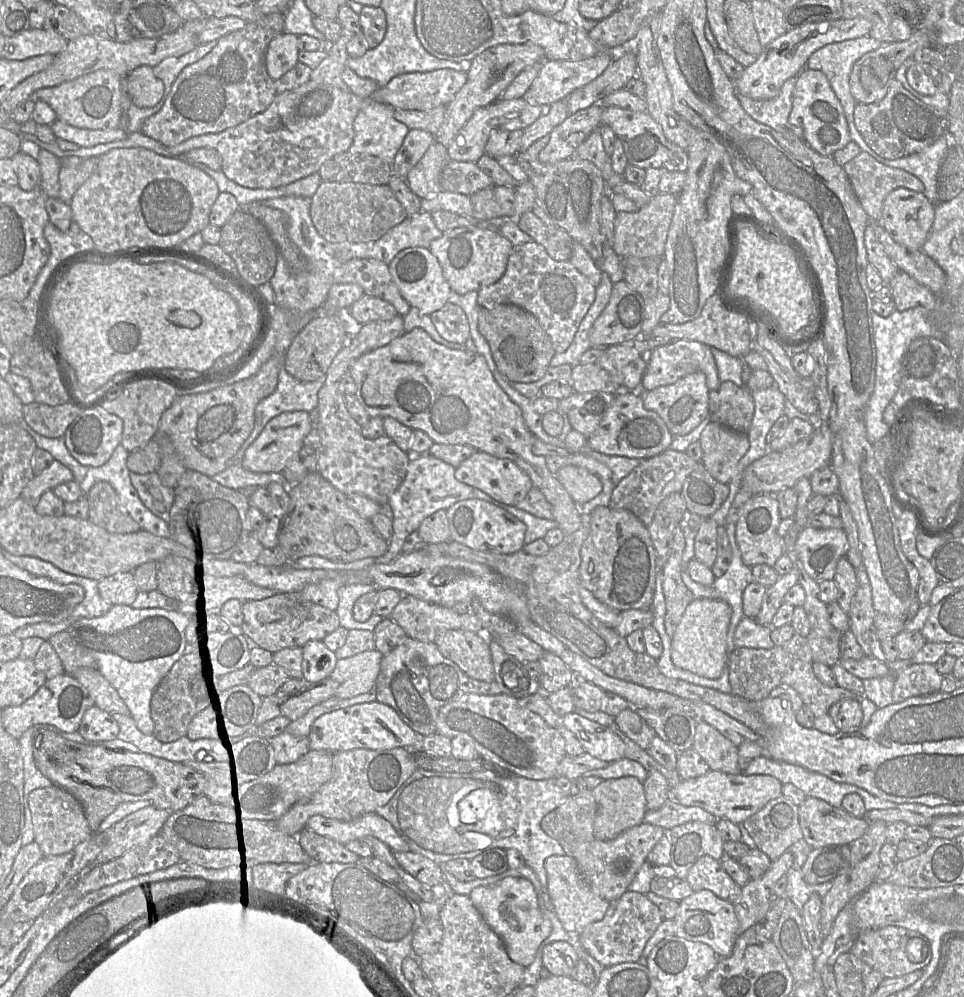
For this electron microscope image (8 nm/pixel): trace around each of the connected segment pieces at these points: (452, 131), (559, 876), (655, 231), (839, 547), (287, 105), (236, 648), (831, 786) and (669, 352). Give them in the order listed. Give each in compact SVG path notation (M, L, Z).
M525 43L499 44L485 49L471 61L460 61L468 67L467 81L453 100L447 104L445 120L435 136L435 141L448 147L478 108L501 99L502 94L520 72L532 66L540 66L544 60L545 51L542 47Z
M549 856L544 868L547 875L548 894L553 910L562 927L571 937L577 937L586 926L601 920L610 902L595 895L585 883L578 869L576 860L570 856Z
M657 193L649 202L634 212L616 212L612 248L620 258L663 257L668 229L673 216L677 195Z
M806 526L798 536L795 545L795 558L799 559L807 574L816 582L834 580L836 567L841 557L848 551L848 539L843 528L816 529Z
M308 81L283 93L278 93L270 106L237 126L219 133L207 133L191 137L169 149L171 156L185 155L195 148L214 148L222 158L222 171L227 178L248 188L279 188L312 174L318 173L321 166L334 156L347 152L351 147L355 131L354 120L366 99L352 92L344 92L337 87Z
M231 629L206 639L199 659L208 675L227 676L250 664L251 644L240 629Z
M763 756L754 758L742 771L742 773L745 775L765 774L773 776L777 778L782 784L791 783L797 788L801 789L806 796L822 799L834 807L842 807L842 800L845 795L849 793L859 794L864 801L867 811L873 809L899 809L899 806L902 805L902 803L881 799L872 795L867 790L853 784L836 782L824 774L810 771L802 766L790 764L780 760L773 760Z
M676 340L671 344L656 347L646 355L645 361L646 369L641 380L645 391L673 384L682 377L699 371L705 374L709 390L718 389L721 383L711 347L698 341Z

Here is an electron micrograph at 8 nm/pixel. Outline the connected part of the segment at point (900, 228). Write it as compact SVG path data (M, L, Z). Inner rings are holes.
M899 187L885 197L879 222L894 241L921 250L934 222L934 205L922 192Z

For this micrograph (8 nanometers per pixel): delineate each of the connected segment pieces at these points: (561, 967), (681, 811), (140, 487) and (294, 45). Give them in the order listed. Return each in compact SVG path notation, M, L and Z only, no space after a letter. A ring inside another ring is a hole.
M554 941L542 949L542 965L547 975L570 977L578 956L566 941Z
M667 799L661 807L646 811L643 822L662 827L665 831L690 821L715 824L717 818L696 806L684 806Z
M156 472L130 473L128 479L142 504L155 516L167 522L174 501L174 489L165 486Z
M283 32L269 43L266 51L266 69L274 81L298 63L298 40L298 36Z

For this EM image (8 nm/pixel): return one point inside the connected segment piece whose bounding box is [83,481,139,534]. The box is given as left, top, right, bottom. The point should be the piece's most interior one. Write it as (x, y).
(100, 497)

